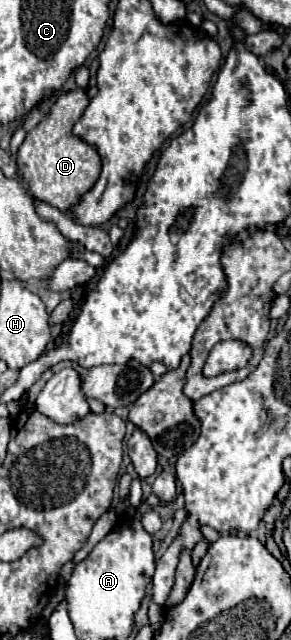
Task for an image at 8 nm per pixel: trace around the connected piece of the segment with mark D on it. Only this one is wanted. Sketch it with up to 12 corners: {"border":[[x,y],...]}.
{"border":[[86,90],[62,94],[26,134],[18,176],[62,212],[100,176],[72,126]]}

